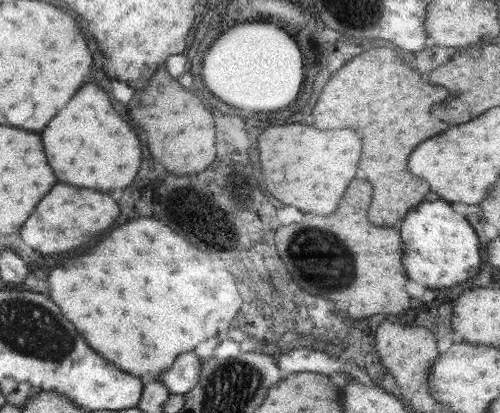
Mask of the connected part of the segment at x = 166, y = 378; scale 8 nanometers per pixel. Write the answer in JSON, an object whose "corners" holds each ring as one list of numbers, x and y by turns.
{"corners":[[179,353,178,357,165,369,165,373,157,375,155,379,159,380,170,395,184,395,195,385,199,379,201,363,195,353]]}

